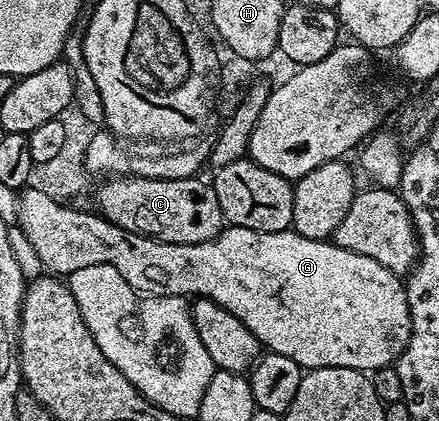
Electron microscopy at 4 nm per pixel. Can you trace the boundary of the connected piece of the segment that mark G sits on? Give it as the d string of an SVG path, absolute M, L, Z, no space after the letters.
M25 187L19 193L18 199L19 207L16 210L18 225L25 232L26 237L29 238L31 245L34 246L38 254L38 258L41 259L43 267L49 273L60 278L66 278L74 270L83 270L85 266L109 264L118 270L118 274L122 274L122 278L126 278L126 282L130 282L130 286L135 292L142 292L145 296L182 296L185 298L213 300L218 306L222 306L222 310L230 310L230 314L234 314L234 318L238 318L238 322L242 322L242 326L246 326L246 330L250 330L250 334L254 334L254 338L258 338L258 342L267 351L274 354L283 354L285 358L291 358L293 362L298 362L298 366L305 370L313 368L353 368L359 372L371 374L378 368L393 365L402 350L408 345L409 334L412 332L412 323L410 322L409 300L406 298L406 286L403 279L388 270L388 268L384 268L375 259L355 253L354 250L342 250L342 246L333 244L328 240L306 238L302 234L291 230L286 232L259 232L258 230L226 226L218 235L210 238L210 242L171 244L161 240L152 240L148 236L140 236L137 232L122 230L122 226L112 224L103 214L97 214L95 211L92 211L93 213L79 212L78 209L71 208L71 203L55 200L49 195L42 194L41 191L30 187Z

